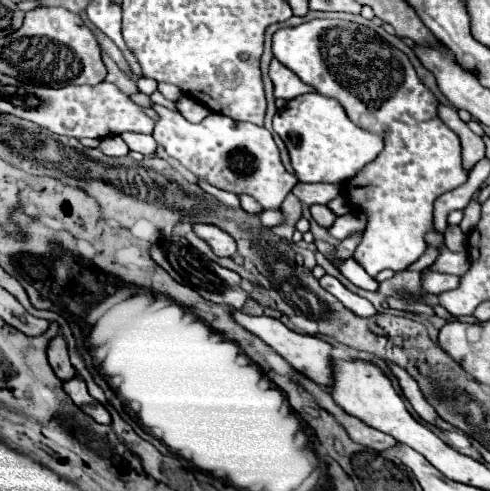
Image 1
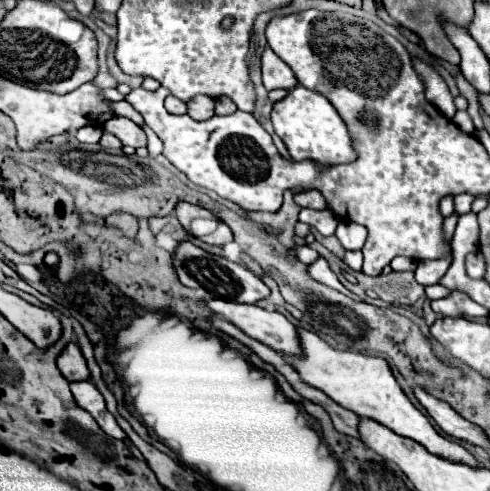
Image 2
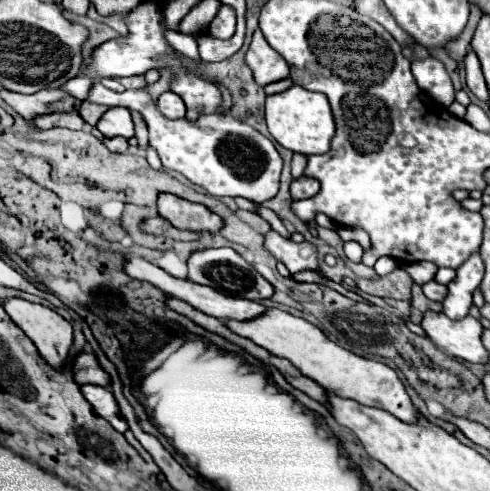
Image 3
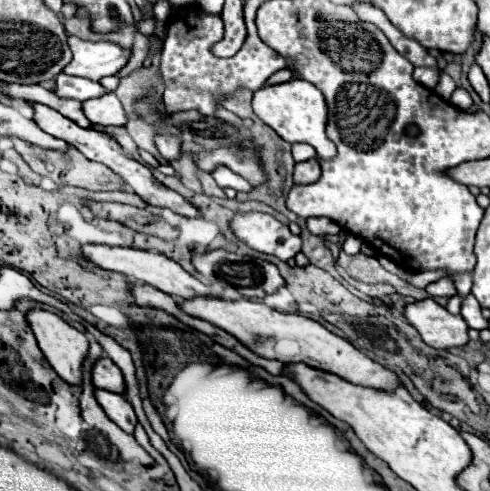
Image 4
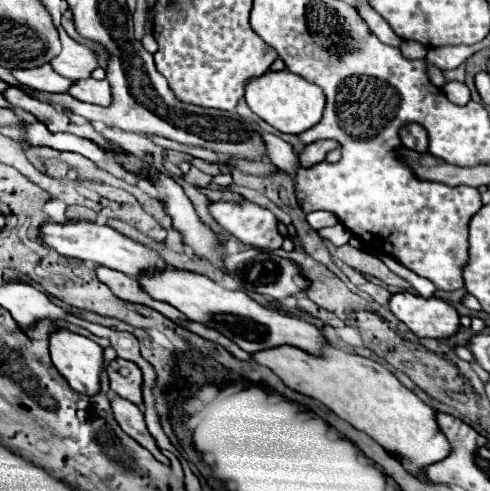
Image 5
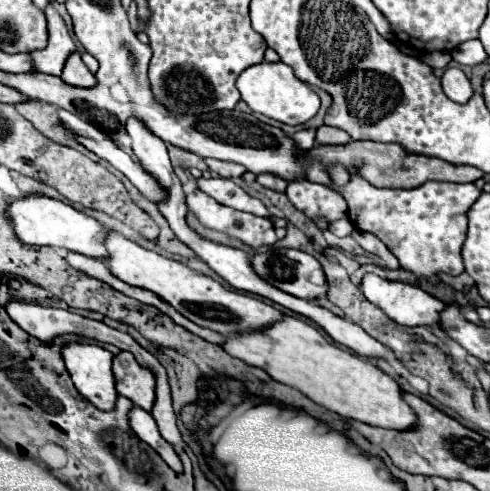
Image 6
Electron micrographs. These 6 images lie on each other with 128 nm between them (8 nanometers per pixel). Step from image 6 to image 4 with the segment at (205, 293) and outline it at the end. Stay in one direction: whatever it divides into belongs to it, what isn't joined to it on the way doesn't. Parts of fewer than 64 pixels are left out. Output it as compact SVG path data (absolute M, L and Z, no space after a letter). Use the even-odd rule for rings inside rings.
M174 296L174 300L178 302L180 310L226 330L240 344L244 344L248 350L252 350L258 356L274 358L280 362L304 362L308 366L344 376L346 380L350 380L354 384L362 384L362 386L392 390L398 384L398 376L392 370L382 368L378 362L370 360L362 352L358 352L348 340L332 334L330 330L326 330L322 324L318 324L316 320L312 320L308 316L278 312L274 308L268 308L262 302L248 300L248 298L226 300L226 298L216 298L216 296L206 296L206 298Z

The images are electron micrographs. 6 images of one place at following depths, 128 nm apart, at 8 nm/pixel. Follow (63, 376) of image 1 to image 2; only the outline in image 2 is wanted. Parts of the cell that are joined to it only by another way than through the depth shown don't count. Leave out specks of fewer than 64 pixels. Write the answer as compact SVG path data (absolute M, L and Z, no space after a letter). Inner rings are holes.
M70 342L64 352L58 356L58 368L64 374L68 382L78 382L78 380L90 380L90 370L88 364L82 356L82 350L78 344Z

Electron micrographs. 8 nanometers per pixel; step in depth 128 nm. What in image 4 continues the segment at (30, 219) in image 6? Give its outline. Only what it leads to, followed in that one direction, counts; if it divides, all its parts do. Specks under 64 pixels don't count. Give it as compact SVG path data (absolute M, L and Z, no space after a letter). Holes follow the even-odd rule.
M82 244L80 246L82 256L86 260L90 260L92 264L104 268L104 270L112 270L112 272L120 272L128 278L136 278L140 282L146 282L166 294L174 294L174 296L184 296L184 298L192 298L192 296L216 296L208 286L204 286L198 278L190 276L180 264L176 264L172 258L168 258L166 254L160 252L150 252L150 250L138 250L138 248L124 248L124 246L110 246L110 244Z

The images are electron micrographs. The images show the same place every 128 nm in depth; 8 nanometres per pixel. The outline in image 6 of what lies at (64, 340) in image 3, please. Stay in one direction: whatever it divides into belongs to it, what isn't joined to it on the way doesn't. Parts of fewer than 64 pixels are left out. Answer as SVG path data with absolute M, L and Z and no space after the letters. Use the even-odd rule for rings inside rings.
M72 342L72 344L64 346L62 356L64 356L66 368L72 376L72 382L76 386L76 390L86 400L90 400L96 408L100 408L102 412L112 412L112 408L116 408L116 400L118 400L116 382L114 382L114 376L112 376L112 354L108 350L104 350L102 346Z

